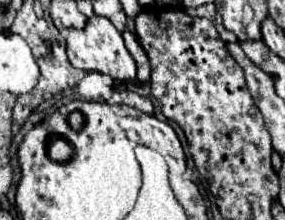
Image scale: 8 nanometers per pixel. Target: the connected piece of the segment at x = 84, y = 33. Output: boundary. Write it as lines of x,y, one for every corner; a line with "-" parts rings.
92,16
82,30
70,28
66,42
68,42
68,46
66,46
68,60
74,68
80,68
86,72
108,74
114,80
122,80
122,82
124,80
136,80
136,62
130,56
122,34
112,26
112,22
108,18

